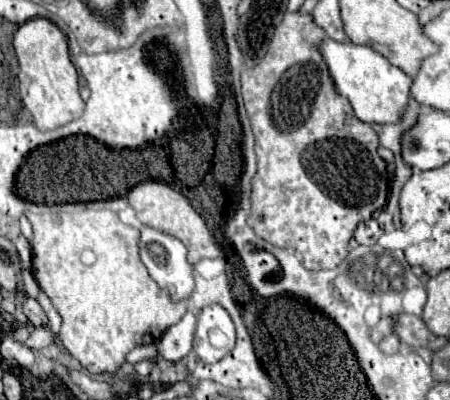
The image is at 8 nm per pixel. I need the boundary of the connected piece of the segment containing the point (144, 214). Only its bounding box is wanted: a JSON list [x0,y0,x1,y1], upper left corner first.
[127,180,223,264]

